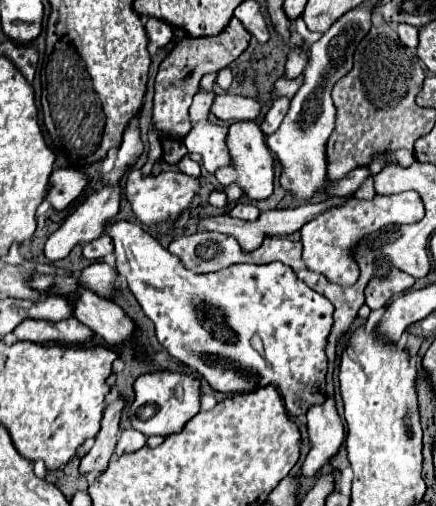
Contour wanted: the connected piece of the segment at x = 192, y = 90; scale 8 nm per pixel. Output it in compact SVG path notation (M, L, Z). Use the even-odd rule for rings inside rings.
M232 18L230 24L224 28L224 32L216 36L202 36L192 38L182 28L174 30L176 44L172 52L166 56L166 60L160 64L158 76L156 76L156 96L154 96L154 126L156 132L170 132L172 138L182 140L190 130L190 104L196 94L196 88L200 84L200 78L210 72L218 72L232 64L250 44L250 32L242 26L238 18Z

